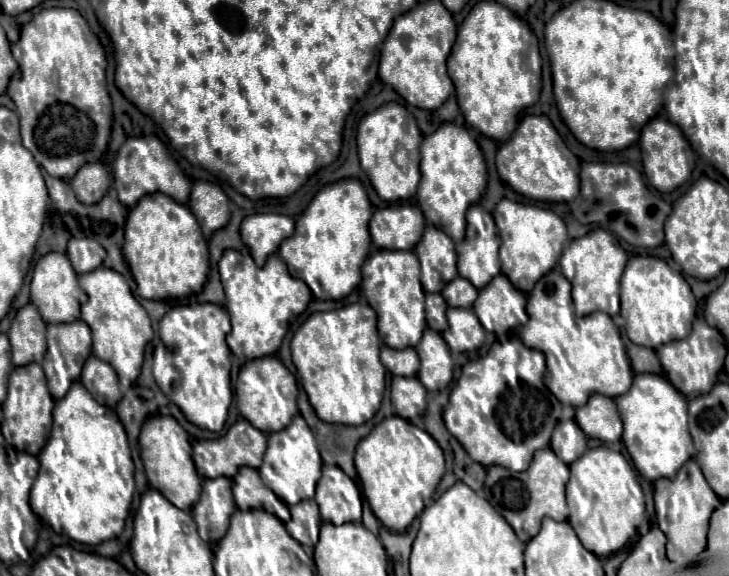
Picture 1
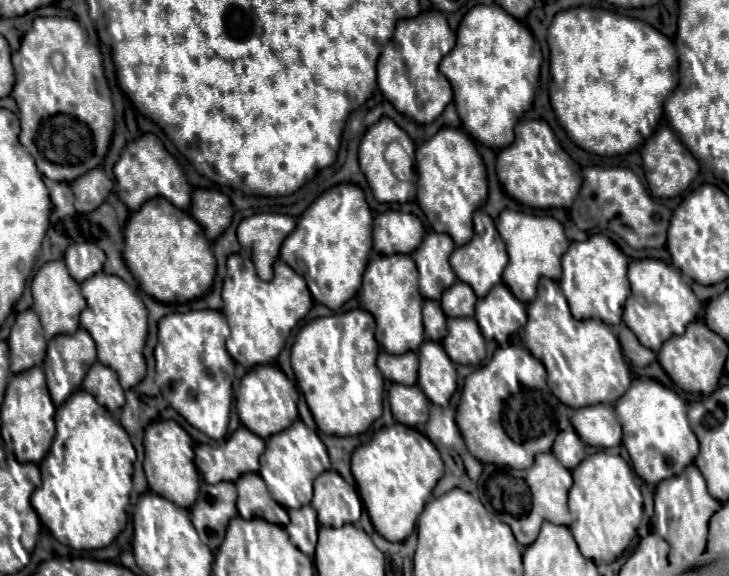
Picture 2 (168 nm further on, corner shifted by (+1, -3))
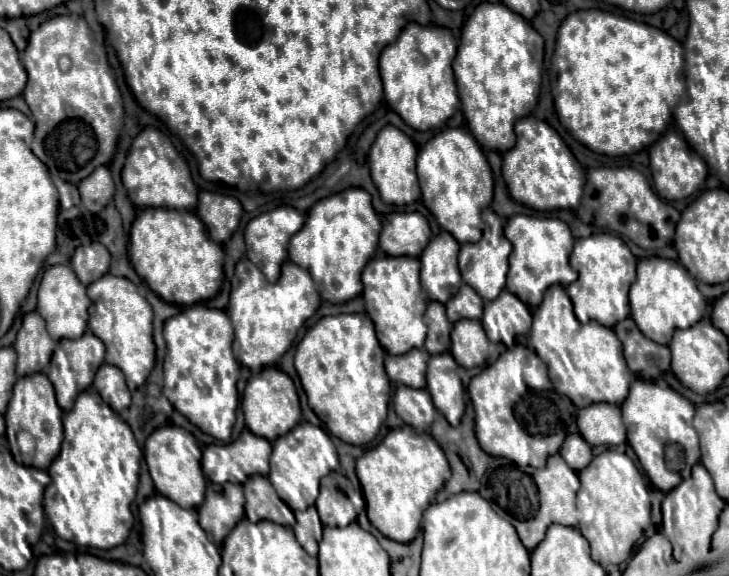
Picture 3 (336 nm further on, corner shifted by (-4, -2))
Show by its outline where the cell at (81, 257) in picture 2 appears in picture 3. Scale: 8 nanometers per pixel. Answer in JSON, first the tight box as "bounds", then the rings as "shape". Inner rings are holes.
{"bounds":[71,241,111,286],"shape":[[[97,241],[91,242],[89,246],[75,248],[75,252],[71,256],[71,266],[73,266],[77,278],[85,286],[91,284],[91,282],[95,282],[103,274],[107,274],[109,264],[111,264],[109,250]]]}

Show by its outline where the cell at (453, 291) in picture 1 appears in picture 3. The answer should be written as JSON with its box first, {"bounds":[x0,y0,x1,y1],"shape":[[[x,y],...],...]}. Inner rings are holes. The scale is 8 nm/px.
{"bounds":[445,284,483,322],"shape":[[[463,284],[459,288],[459,294],[455,294],[455,298],[451,298],[451,302],[445,304],[445,308],[447,308],[447,318],[451,322],[463,320],[463,318],[481,318],[483,300],[471,286]]]}

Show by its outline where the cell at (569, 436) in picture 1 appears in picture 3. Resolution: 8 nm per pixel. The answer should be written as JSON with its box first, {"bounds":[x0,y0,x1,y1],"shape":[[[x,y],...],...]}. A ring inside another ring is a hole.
{"bounds":[559,434,593,472],"shape":[[[569,434],[569,436],[565,438],[565,442],[563,442],[559,454],[561,454],[563,460],[565,460],[573,470],[577,470],[577,472],[583,470],[583,468],[591,462],[591,458],[593,458],[591,446],[589,446],[587,442],[583,442],[581,434]]]}

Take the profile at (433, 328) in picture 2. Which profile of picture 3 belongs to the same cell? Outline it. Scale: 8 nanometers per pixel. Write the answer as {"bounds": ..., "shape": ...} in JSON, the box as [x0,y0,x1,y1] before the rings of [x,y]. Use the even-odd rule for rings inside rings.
{"bounds":[425,302,453,354],"shape":[[[429,302],[427,304],[427,312],[425,312],[425,324],[427,324],[427,340],[425,340],[425,348],[429,354],[441,354],[447,352],[451,346],[449,340],[449,332],[453,328],[453,324],[447,320],[445,314],[445,306],[439,302]]]}

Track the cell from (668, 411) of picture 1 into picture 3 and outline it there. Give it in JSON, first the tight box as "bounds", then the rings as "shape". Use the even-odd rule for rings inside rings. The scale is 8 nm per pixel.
{"bounds":[621,380,699,492],"shape":[[[635,380],[627,400],[621,404],[627,440],[635,450],[645,474],[661,490],[669,492],[691,476],[691,468],[699,462],[699,436],[693,428],[693,404],[669,386],[651,380]]]}

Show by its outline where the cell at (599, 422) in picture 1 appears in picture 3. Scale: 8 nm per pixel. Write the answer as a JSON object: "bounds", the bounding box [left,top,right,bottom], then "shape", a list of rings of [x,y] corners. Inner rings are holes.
{"bounds":[577,402,625,446],"shape":[[[599,402],[581,408],[577,414],[577,426],[591,446],[617,446],[625,442],[625,424],[619,406]]]}

